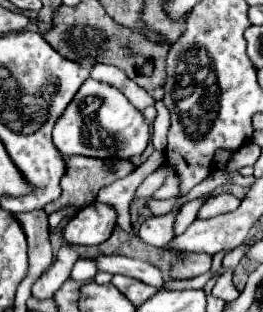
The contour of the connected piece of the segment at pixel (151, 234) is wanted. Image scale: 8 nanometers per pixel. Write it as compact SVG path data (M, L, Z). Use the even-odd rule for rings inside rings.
M176 211L166 213L166 215L160 215L160 217L146 219L146 221L140 225L138 235L140 235L146 243L150 243L150 245L158 247L160 251L164 251L164 245L174 237L174 235L172 235L174 217L176 217Z

